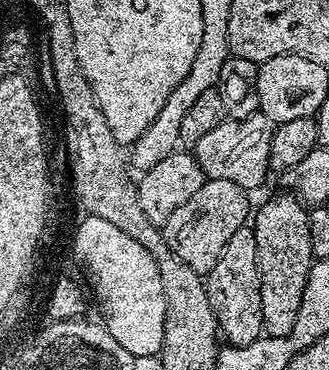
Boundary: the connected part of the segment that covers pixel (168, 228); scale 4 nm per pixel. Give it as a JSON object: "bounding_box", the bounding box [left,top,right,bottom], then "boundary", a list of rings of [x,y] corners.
{"bounding_box":[163,179,250,275],"boundary":[[[206,179],[199,191],[195,191],[187,203],[175,207],[166,219],[163,226],[166,247],[184,265],[191,267],[191,271],[208,275],[227,239],[231,239],[231,235],[250,220],[249,197],[247,190],[239,187],[239,183],[231,183],[231,179]]]}

